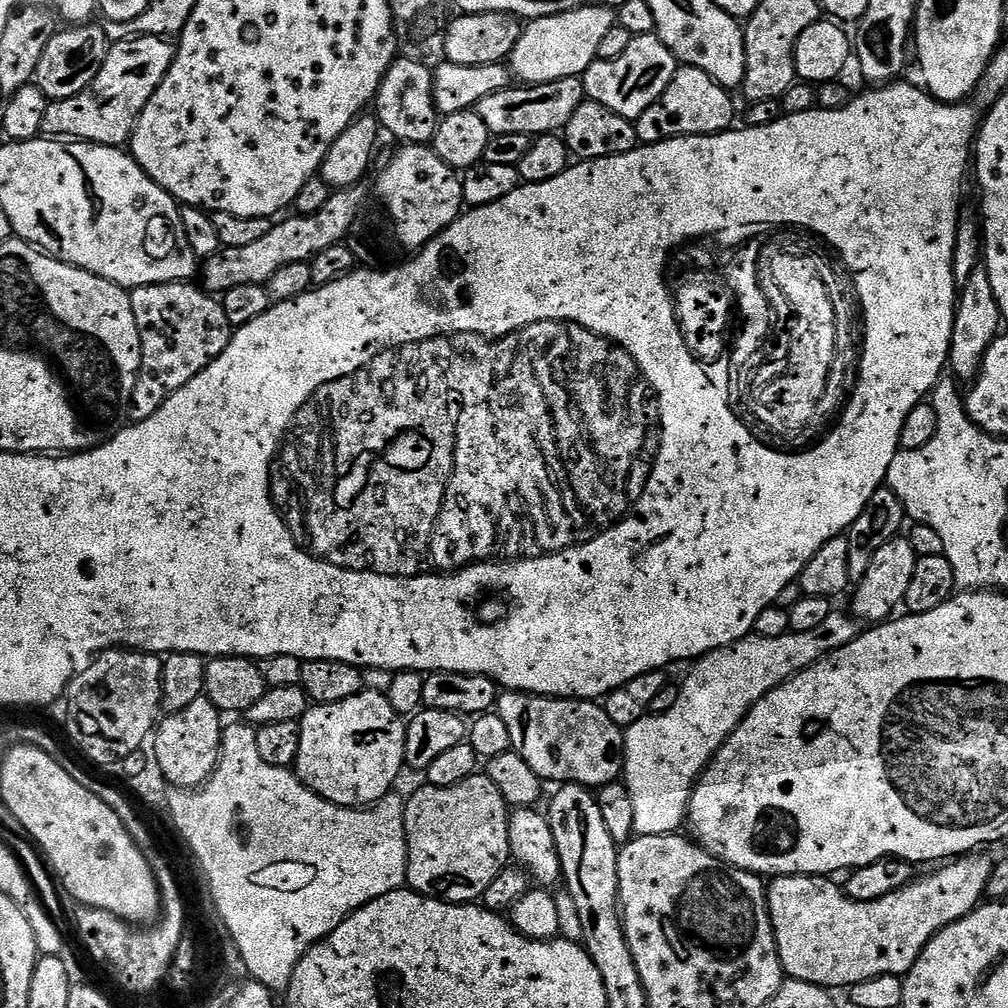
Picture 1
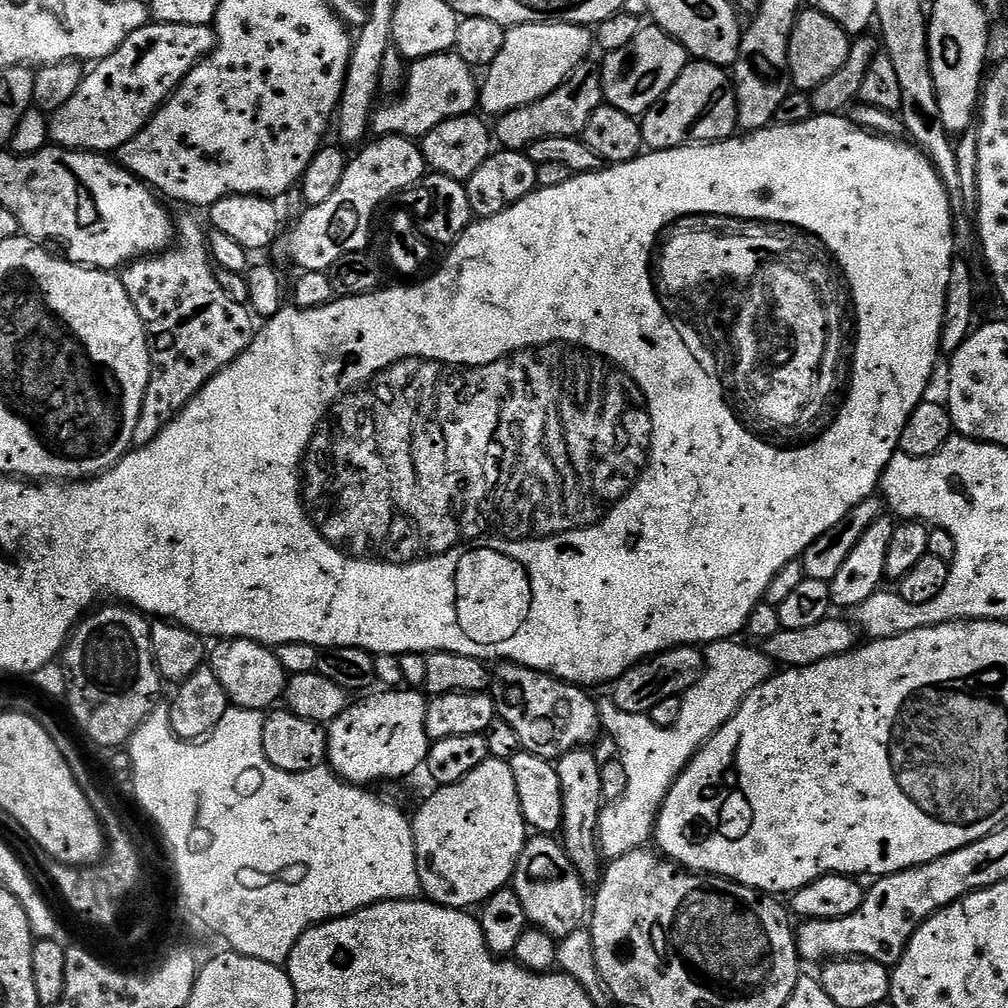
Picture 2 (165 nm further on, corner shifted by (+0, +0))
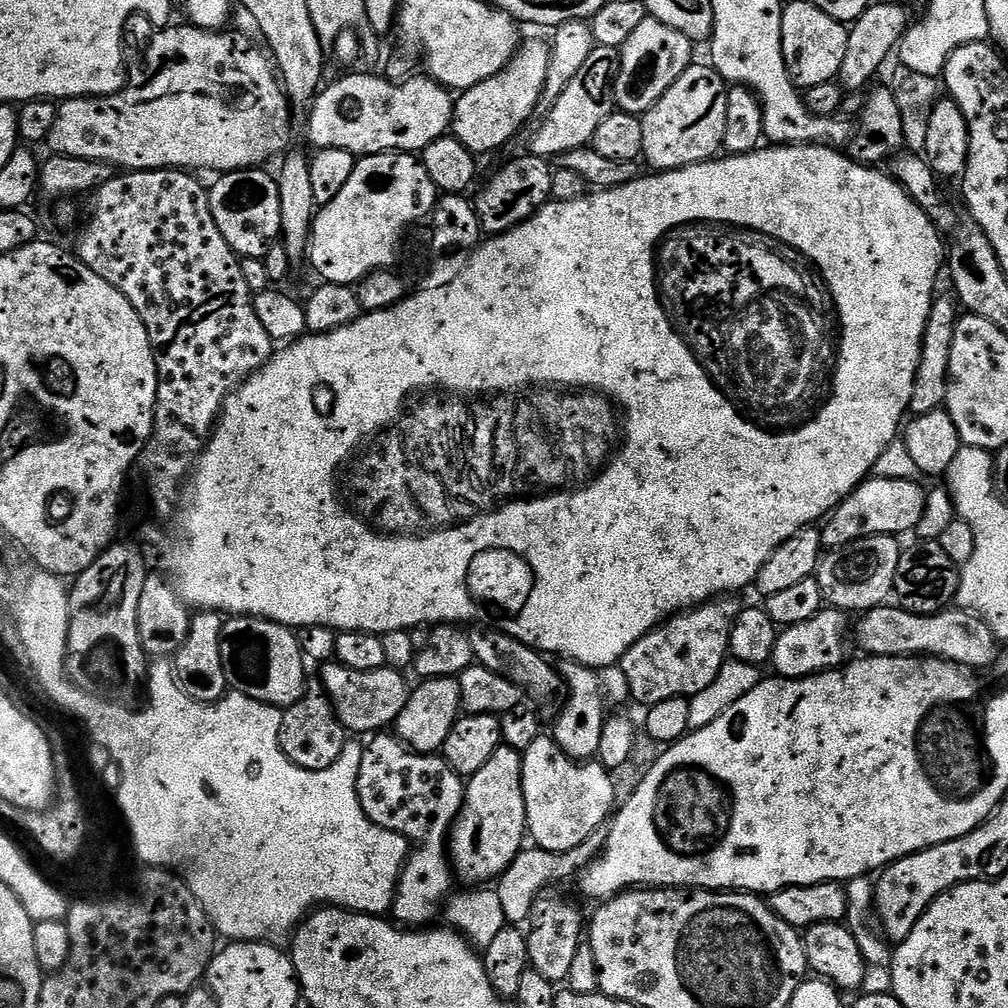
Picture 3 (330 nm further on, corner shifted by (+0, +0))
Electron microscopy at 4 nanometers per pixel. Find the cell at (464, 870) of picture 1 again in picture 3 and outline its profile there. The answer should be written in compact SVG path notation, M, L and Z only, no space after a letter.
M501 746L468 781L464 790L464 805L460 807L452 831L446 840L451 863L457 877L480 886L483 880L495 881L514 862L526 844L528 819L526 798L522 790L522 756Z

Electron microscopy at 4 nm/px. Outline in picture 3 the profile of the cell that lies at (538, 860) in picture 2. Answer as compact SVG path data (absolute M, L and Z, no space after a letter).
M545 890L532 904L532 914L526 921L528 938L528 962L531 968L538 970L553 986L565 983L570 974L574 954L578 954L582 937L586 932L586 920L580 917L580 908L572 900L567 900L560 890Z

